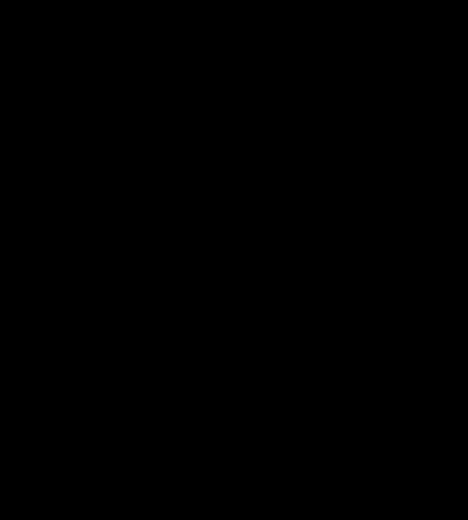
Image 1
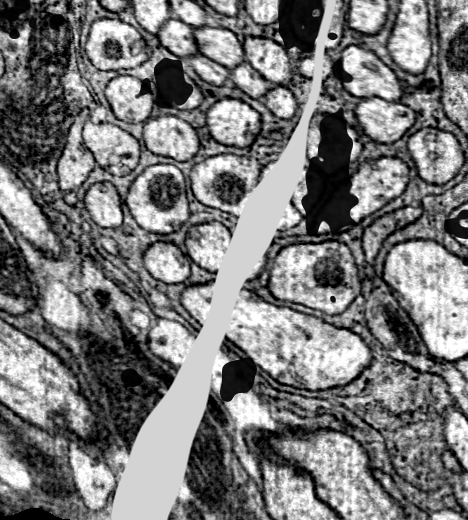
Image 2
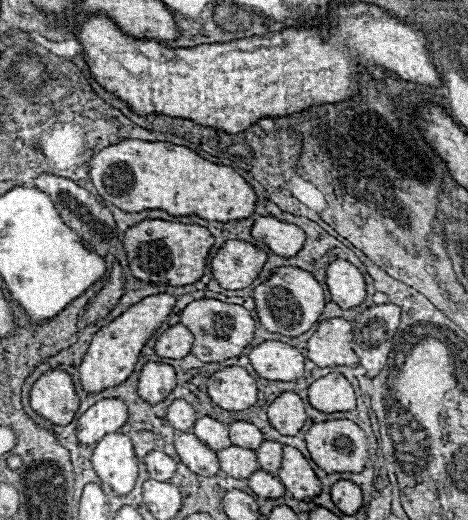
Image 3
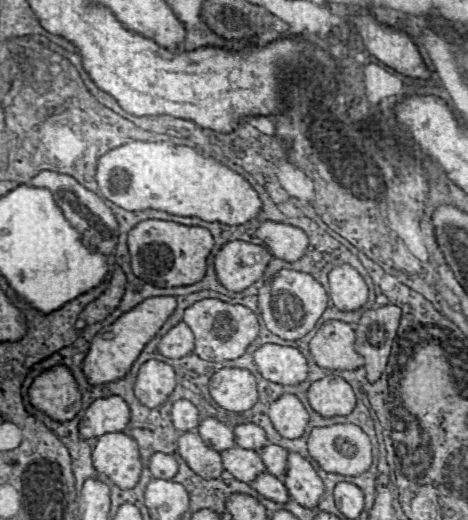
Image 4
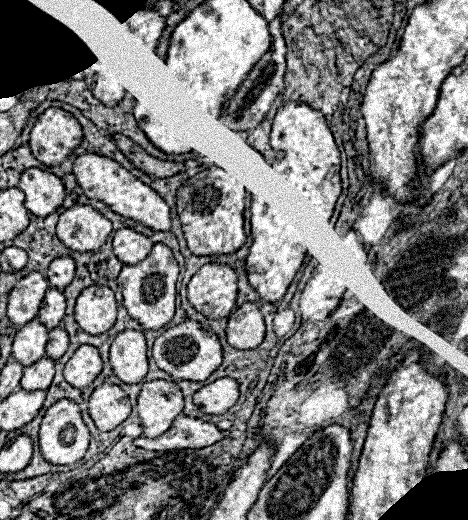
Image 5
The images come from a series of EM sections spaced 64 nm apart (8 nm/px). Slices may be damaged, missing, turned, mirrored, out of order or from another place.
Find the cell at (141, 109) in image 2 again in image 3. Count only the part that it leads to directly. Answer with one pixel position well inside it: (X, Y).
(332, 394)

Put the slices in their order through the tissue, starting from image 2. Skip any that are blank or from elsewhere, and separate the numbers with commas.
2, 5, 4, 3

